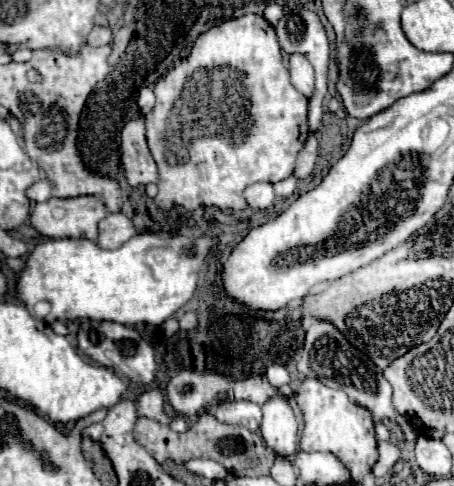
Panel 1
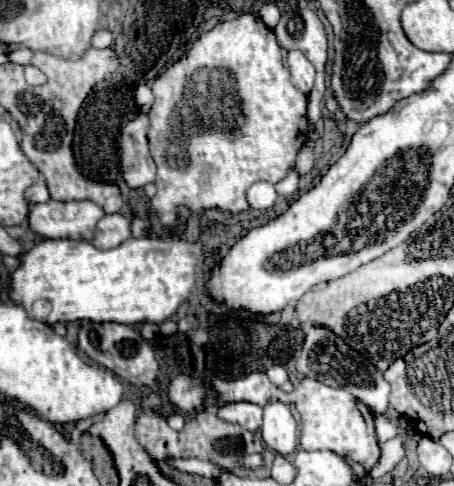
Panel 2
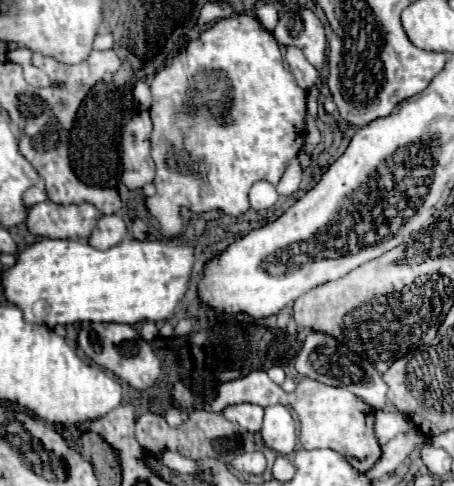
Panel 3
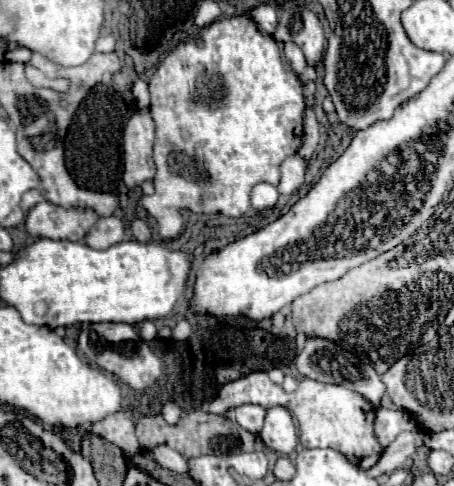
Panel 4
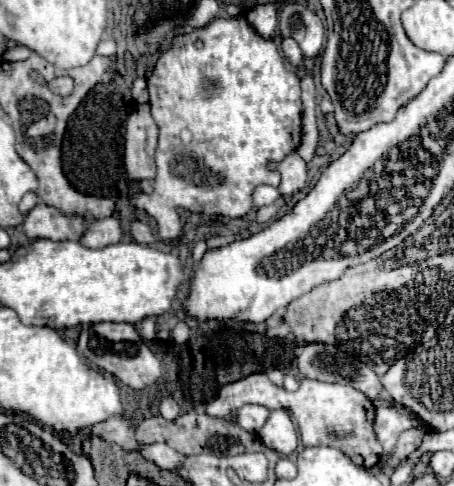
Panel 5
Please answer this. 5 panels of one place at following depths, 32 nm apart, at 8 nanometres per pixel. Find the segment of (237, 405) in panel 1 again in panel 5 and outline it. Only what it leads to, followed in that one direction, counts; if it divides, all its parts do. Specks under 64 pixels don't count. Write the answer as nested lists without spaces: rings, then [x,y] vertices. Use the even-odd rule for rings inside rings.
[[[244,406],[238,412],[238,424],[248,432],[260,432],[268,416],[270,416],[270,410],[264,406]]]

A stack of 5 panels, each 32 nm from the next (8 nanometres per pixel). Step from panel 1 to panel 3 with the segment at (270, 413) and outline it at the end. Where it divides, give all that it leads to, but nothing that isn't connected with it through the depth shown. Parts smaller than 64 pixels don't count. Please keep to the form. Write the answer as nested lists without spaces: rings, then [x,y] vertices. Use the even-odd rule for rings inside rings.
[[[268,406],[264,410],[264,426],[260,430],[262,440],[266,442],[268,448],[280,452],[280,454],[290,454],[296,448],[296,426],[290,410],[286,406]]]

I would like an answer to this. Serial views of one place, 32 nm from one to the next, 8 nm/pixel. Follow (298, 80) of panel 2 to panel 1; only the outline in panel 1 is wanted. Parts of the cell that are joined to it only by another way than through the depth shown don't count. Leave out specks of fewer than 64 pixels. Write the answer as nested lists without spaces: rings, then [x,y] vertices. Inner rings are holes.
[[[290,54],[290,76],[292,76],[292,84],[306,98],[310,98],[314,92],[314,68],[304,54]]]

